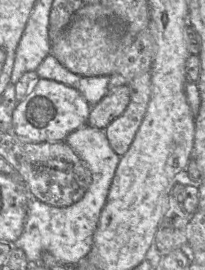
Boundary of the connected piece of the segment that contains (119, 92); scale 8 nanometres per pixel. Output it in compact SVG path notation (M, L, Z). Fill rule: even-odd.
M128 85L112 89L91 108L87 123L93 128L105 130L112 121L123 114L129 102L130 88Z

